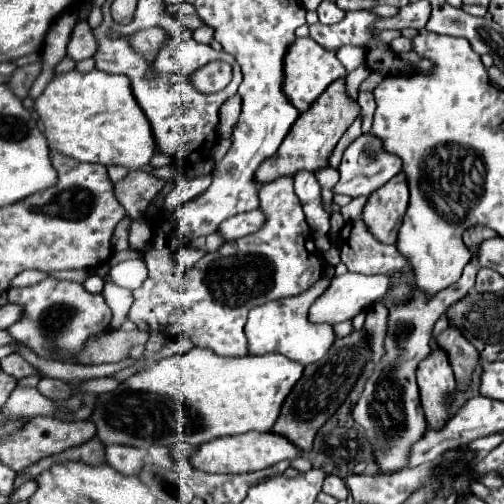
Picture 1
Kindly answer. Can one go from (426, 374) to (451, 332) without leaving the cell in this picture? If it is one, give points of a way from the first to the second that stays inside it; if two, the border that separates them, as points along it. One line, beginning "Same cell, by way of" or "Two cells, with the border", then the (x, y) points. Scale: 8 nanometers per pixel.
Two cells, with the border (437, 339), (437, 343), (444, 350), (447, 350), (449, 361), (452, 365), (453, 373), (455, 374), (457, 387)

